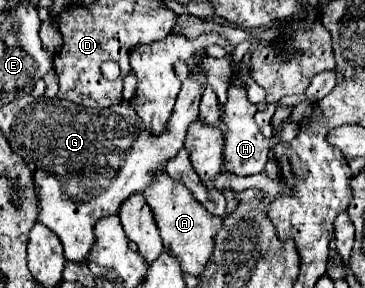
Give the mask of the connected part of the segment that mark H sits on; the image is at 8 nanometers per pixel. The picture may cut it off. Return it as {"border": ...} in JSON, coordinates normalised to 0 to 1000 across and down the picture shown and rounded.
{"border":[[[668,146],[658,160],[647,160],[636,208],[641,208],[641,271],[636,292],[625,306],[625,354],[614,361],[614,424],[625,438],[625,472],[614,472],[614,556],[625,569],[625,597],[647,604],[647,611],[685,611],[685,604],[712,604],[723,590],[723,569],[734,556],[734,514],[751,507],[751,486],[734,486],[718,472],[712,444],[696,424],[696,396],[701,396],[701,361],[690,361],[674,333],[674,299],[658,292],[658,229],[663,229],[663,201],[685,167],[685,146]]]}

